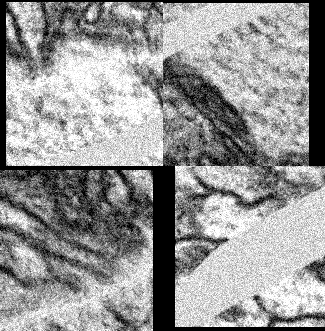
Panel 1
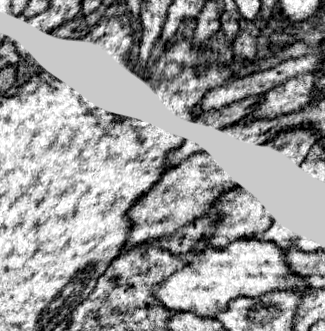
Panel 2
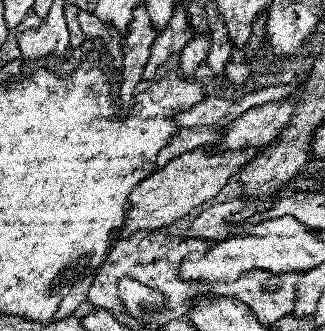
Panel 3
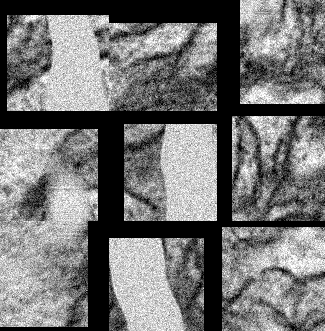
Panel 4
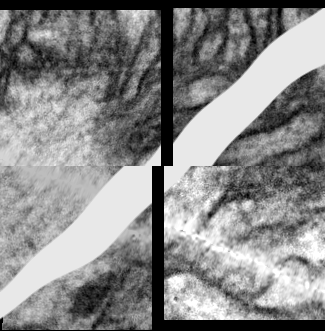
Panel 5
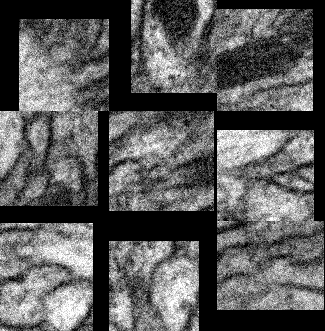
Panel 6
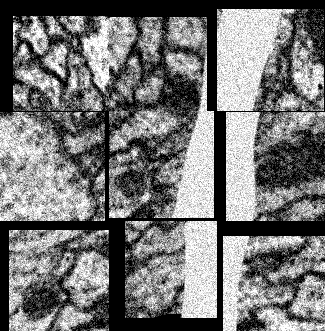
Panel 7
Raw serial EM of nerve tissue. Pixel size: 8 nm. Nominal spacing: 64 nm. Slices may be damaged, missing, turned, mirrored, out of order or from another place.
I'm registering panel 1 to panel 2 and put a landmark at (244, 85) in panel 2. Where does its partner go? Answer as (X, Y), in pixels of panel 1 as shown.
(78, 251)

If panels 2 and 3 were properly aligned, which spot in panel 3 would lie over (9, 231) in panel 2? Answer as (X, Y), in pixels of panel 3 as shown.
(27, 194)

